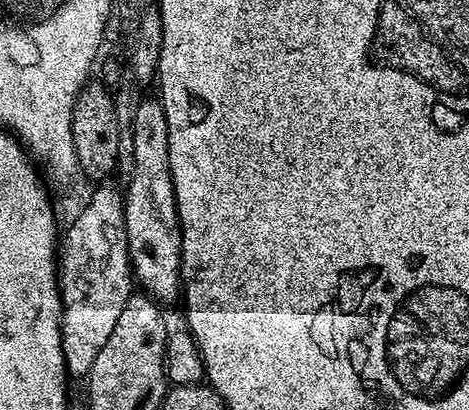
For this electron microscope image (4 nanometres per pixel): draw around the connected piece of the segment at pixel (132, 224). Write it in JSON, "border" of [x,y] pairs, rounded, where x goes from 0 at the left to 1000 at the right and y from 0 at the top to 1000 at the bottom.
{"border":[[[339,237],[307,239],[290,259],[290,271],[281,278],[281,427],[273,434],[273,463],[262,466],[264,476],[264,534],[269,537],[269,585],[273,588],[273,627],[281,632],[281,666],[288,685],[303,695],[305,715],[326,727],[337,741],[367,737],[386,724],[388,680],[384,673],[384,539],[375,515],[375,480],[371,478],[371,449],[367,446],[367,422],[362,420],[362,341],[358,339],[358,305],[354,302],[354,273]]]}

